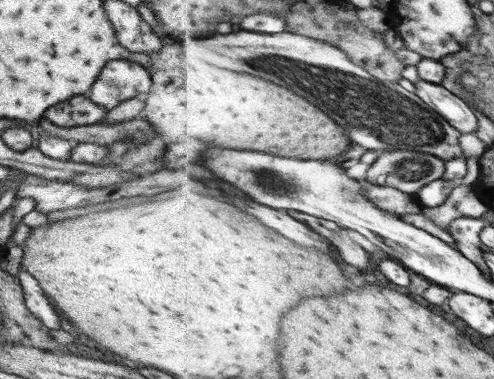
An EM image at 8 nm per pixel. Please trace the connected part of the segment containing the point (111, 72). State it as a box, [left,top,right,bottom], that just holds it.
[84,60,151,111]

